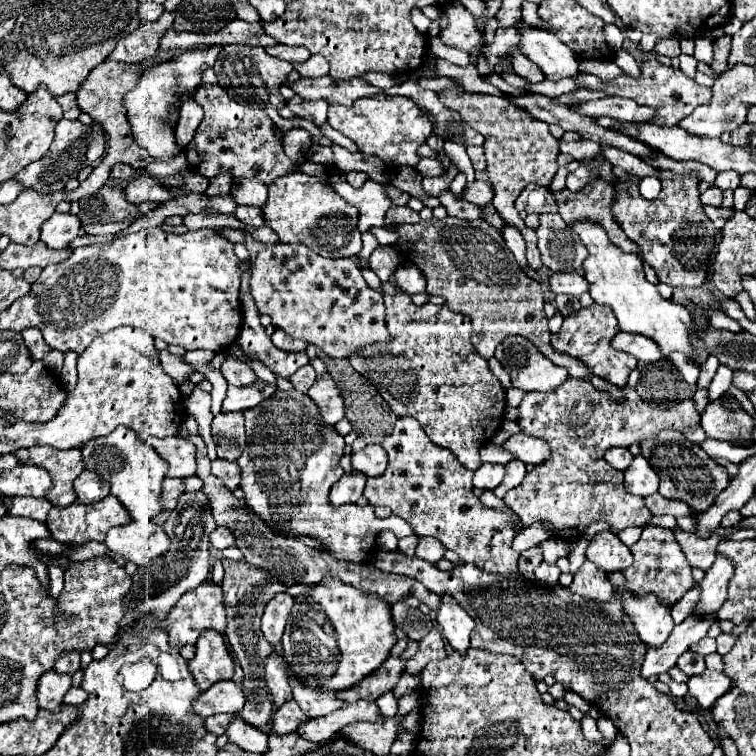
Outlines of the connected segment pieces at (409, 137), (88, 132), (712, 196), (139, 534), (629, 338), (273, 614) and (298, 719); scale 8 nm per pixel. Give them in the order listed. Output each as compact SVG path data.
M375 94L369 98L359 98L353 106L329 106L329 118L327 122L343 132L347 138L351 138L359 152L377 156L391 168L403 168L411 166L415 168L419 162L417 148L423 144L429 134L433 132L433 124L429 118L417 108L417 104L411 98L405 96L387 96L387 94Z
M63 118L57 124L55 140L53 140L47 156L41 158L41 160L37 160L37 162L31 162L29 166L25 166L15 176L15 180L19 180L27 188L31 188L35 192L41 192L41 194L51 194L51 192L63 190L69 178L77 178L79 172L85 166L93 164L95 160L99 160L105 154L105 140L103 140L103 132L105 130L101 130L101 128L103 126L97 124L97 122L93 122L91 126L85 126L79 120L65 120Z
M711 186L709 190L705 190L703 194L701 194L701 202L703 204L707 204L707 206L721 206L721 202L723 202L723 192L717 188L717 186Z
M131 522L125 526L111 528L107 532L105 544L111 552L125 556L125 560L145 566L149 560L165 554L169 550L169 536L165 530L153 522L139 524Z
M619 332L619 334L613 338L613 348L623 350L623 352L627 352L627 354L633 354L635 358L639 358L639 360L645 362L645 364L651 364L651 362L661 360L661 350L659 350L659 346L657 346L651 338L645 338L643 334Z
M285 592L273 596L271 602L265 606L261 630L263 630L265 638L273 646L277 646L281 642L281 634L283 634L283 628L285 628L285 620L287 620L291 608L293 608L293 598L289 594L285 594Z
M289 700L287 706L281 706L275 714L273 714L273 732L277 734L287 734L287 732L295 732L299 728L299 724L311 720L309 714L305 714L295 700Z

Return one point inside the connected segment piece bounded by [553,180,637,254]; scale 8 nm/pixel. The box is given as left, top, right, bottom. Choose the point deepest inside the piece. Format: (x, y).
(594, 201)

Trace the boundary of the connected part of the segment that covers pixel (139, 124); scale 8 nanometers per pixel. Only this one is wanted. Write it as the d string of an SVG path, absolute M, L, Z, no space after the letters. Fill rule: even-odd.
M205 46L197 50L187 50L171 62L157 64L139 80L137 88L133 88L131 94L125 96L127 118L133 126L133 134L137 142L151 154L151 158L159 162L169 162L183 152L175 140L175 126L179 120L177 104L185 92L191 92L195 86L201 84L201 72L205 68L213 68L221 48L223 46ZM159 116L169 116L169 122L159 122Z

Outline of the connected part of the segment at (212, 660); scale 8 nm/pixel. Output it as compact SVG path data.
M205 632L197 642L197 654L189 662L189 670L201 690L211 688L219 680L233 678L233 658L221 634Z

